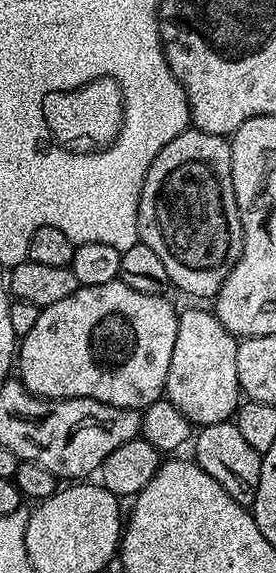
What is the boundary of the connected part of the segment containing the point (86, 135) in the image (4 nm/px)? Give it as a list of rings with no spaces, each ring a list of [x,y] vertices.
[[[94,79],[83,87],[72,91],[54,91],[45,97],[43,116],[51,130],[51,138],[58,146],[66,147],[76,153],[86,153],[102,149],[115,142],[119,129],[123,125],[123,91],[114,79]]]

